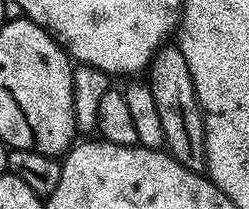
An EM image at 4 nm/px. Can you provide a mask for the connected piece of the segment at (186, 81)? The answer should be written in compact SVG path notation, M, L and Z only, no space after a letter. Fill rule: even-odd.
M166 44L157 51L152 59L151 74L152 79L147 79L146 84L154 92L158 117L162 119L167 153L176 158L178 164L197 172L203 171L208 164L204 109L198 104L198 96L194 92L194 80L190 76L186 56L182 56L179 45Z

